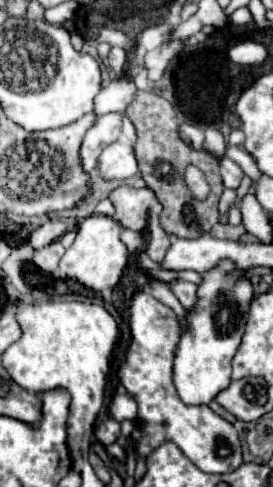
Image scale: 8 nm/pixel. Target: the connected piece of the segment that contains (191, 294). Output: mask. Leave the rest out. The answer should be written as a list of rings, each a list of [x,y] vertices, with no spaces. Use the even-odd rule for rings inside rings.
[[[176,279],[176,283],[172,283],[170,289],[178,297],[178,301],[182,303],[182,307],[188,313],[192,313],[194,307],[196,307],[196,303],[198,303],[198,285],[182,281],[182,279]]]

